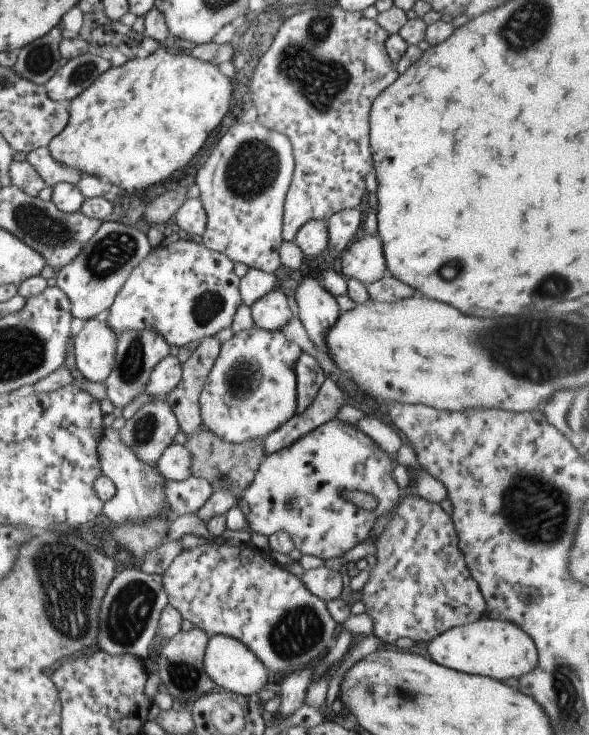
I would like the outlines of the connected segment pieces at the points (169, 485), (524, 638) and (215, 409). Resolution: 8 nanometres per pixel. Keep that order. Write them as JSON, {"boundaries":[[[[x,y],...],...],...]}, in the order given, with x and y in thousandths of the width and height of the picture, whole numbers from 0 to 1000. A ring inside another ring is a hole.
{"boundaries":[[[[324,646],[312,654],[282,652],[280,679],[297,702],[334,697],[357,680],[362,671],[357,656],[348,650]]],[[[829,839],[744,863],[728,872],[727,887],[732,898],[749,906],[801,918],[839,922],[856,929],[864,922],[883,924],[913,905],[908,875],[890,857],[871,848]]],[[[433,445],[397,453],[390,463],[375,468],[370,488],[346,520],[338,543],[343,582],[394,604],[436,603],[467,588],[501,566],[506,540],[501,506],[511,482],[509,471],[489,463],[479,449],[452,450]]]]}

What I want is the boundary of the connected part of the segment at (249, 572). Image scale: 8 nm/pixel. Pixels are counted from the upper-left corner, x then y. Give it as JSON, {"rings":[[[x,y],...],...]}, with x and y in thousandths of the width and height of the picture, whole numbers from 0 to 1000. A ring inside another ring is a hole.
{"rings":[[[411,737],[402,743],[389,740],[368,741],[368,740],[343,740],[343,743],[329,743],[323,748],[312,748],[307,754],[295,759],[289,771],[280,777],[280,781],[273,785],[275,797],[285,811],[285,819],[290,824],[295,824],[311,844],[323,845],[329,853],[346,857],[353,864],[380,864],[390,865],[390,868],[402,869],[411,873],[414,879],[424,882],[424,886],[452,906],[452,909],[462,913],[463,917],[477,914],[482,917],[492,917],[492,914],[503,914],[503,912],[513,912],[520,906],[526,906],[530,902],[537,902],[542,898],[548,898],[559,883],[567,876],[567,860],[570,860],[570,846],[557,831],[555,822],[538,814],[520,797],[516,792],[506,784],[494,781],[489,774],[474,769],[463,759],[448,756],[448,752],[430,743],[426,737]]]}

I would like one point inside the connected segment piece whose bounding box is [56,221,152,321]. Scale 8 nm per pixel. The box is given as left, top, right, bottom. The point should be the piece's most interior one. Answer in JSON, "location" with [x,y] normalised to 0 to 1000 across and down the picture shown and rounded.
{"location":[156,381]}

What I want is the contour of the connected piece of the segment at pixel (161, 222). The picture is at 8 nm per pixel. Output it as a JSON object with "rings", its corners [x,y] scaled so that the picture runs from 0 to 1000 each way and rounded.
{"rings":[[[312,256],[285,261],[285,264],[258,272],[248,280],[243,298],[258,309],[263,306],[267,310],[278,310],[292,297],[299,297],[299,288],[309,283],[312,272],[319,272],[319,269],[323,268],[316,267]]]}

